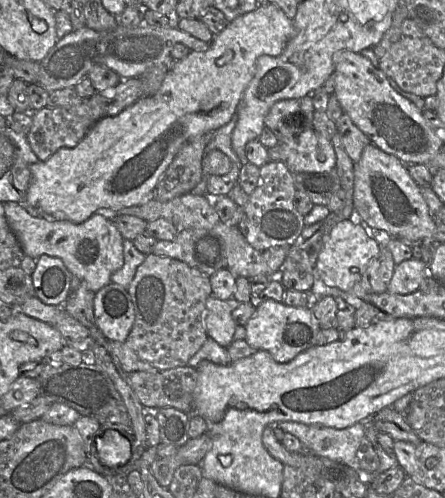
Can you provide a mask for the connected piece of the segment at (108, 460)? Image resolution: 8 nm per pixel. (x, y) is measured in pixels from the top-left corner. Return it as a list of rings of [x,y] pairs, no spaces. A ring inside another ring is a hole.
[[[101,429],[94,437],[96,456],[105,468],[121,468],[132,456],[132,444],[120,432]]]

